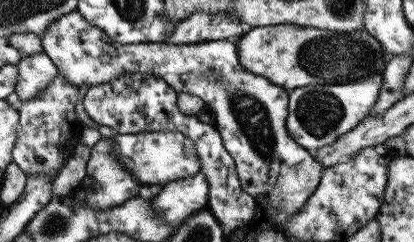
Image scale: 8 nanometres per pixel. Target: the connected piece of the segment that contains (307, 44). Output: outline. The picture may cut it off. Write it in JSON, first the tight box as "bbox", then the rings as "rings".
{"bbox":[235,24,389,90],"rings":[[[278,24],[249,28],[235,40],[241,66],[286,90],[309,84],[347,84],[379,75],[389,59],[385,59],[381,43],[361,28],[359,32],[335,32],[298,24]]]}

